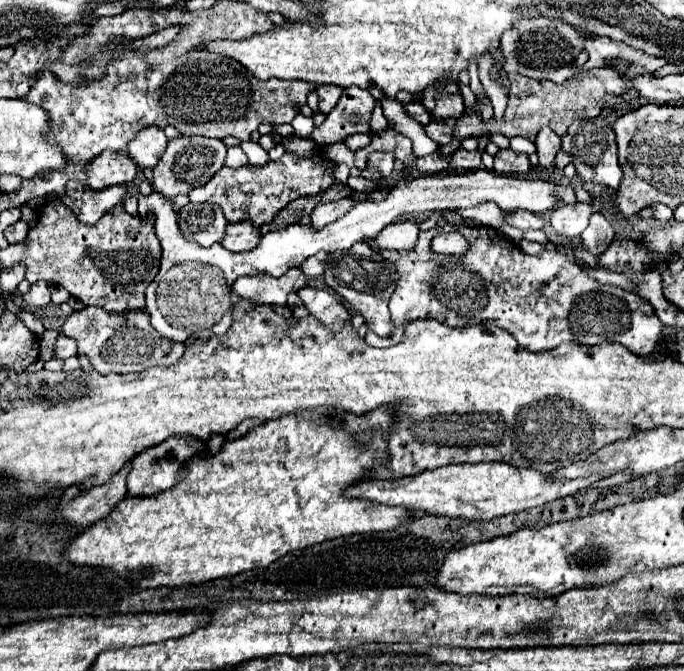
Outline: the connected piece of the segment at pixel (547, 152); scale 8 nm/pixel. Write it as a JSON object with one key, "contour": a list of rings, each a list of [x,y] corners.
{"contour":[[[544,126],[538,136],[536,136],[536,154],[540,160],[540,166],[554,166],[554,156],[560,150],[560,136],[556,132],[552,132],[552,128]]]}

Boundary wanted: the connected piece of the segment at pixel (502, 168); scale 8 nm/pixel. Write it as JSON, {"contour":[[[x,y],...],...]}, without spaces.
{"contour":[[[512,148],[508,150],[500,150],[494,156],[494,172],[500,172],[504,176],[514,176],[514,174],[526,174],[530,170],[530,162],[528,162],[528,154],[520,154],[514,152]]]}

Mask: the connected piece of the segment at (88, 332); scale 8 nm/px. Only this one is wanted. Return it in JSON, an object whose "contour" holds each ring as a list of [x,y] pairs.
{"contour":[[[90,306],[72,312],[62,326],[62,334],[76,340],[78,354],[84,354],[92,362],[94,370],[98,370],[100,374],[110,374],[110,372],[128,374],[128,372],[140,372],[148,366],[176,364],[178,358],[184,354],[184,344],[160,336],[150,326],[148,318],[150,316],[144,310],[108,314],[102,308]]]}

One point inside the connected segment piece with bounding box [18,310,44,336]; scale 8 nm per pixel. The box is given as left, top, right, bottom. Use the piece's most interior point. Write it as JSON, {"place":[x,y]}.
{"place":[34,325]}

